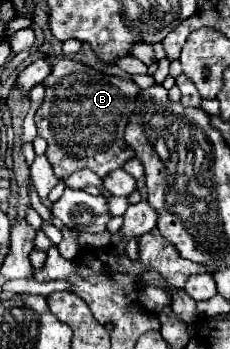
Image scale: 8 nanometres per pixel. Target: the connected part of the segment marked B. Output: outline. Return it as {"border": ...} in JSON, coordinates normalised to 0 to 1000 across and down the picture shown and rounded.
{"border":[[[274,158],[196,169],[222,181],[222,209],[187,232],[196,289],[152,324],[161,381],[213,415],[196,450],[248,513],[291,513],[343,484],[396,484],[457,513],[587,450],[578,427],[543,415],[535,381],[613,255],[578,232],[448,215]]]}

